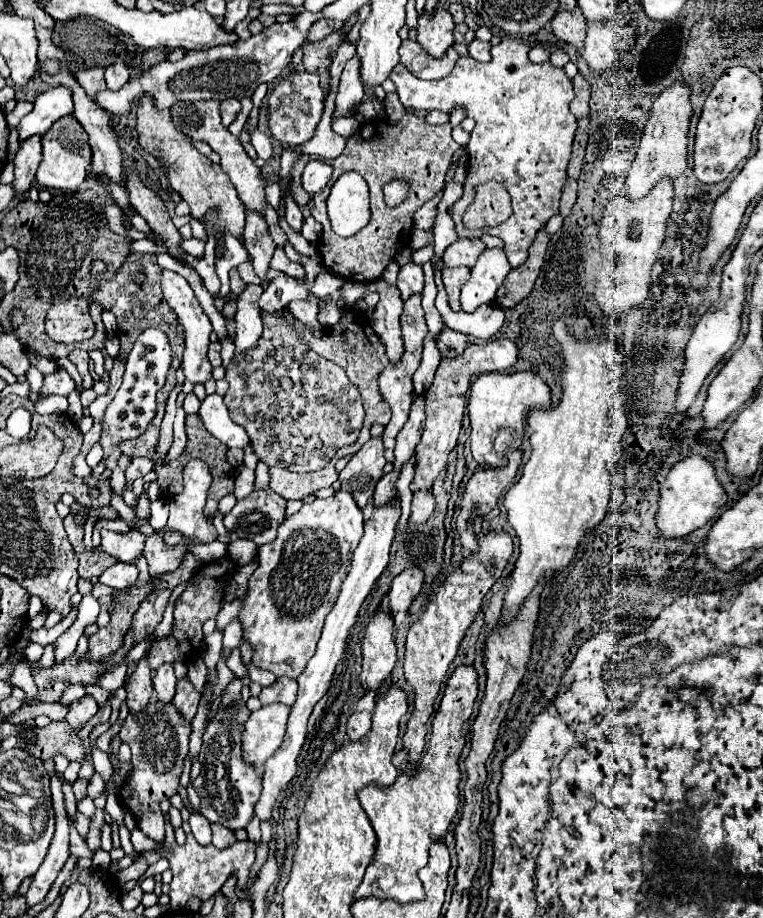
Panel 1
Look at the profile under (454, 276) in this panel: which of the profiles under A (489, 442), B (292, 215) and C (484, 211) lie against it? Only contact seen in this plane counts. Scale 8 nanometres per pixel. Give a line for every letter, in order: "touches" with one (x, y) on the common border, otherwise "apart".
A: apart
B: apart
C: apart

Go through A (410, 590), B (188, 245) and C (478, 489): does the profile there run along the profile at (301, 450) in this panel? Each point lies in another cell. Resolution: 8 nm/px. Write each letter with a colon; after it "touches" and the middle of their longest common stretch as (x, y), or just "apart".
A: apart
B: apart
C: apart

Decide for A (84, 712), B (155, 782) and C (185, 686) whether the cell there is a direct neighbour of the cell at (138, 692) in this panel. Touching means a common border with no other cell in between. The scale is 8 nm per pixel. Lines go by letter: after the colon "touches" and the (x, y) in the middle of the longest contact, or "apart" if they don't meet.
A: apart
B: touches (144, 707)
C: apart

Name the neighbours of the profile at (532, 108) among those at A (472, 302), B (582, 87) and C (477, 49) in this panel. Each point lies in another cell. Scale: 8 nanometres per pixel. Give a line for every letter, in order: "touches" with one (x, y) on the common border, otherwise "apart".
A: touches (507, 258)
B: touches (572, 100)
C: touches (482, 61)

